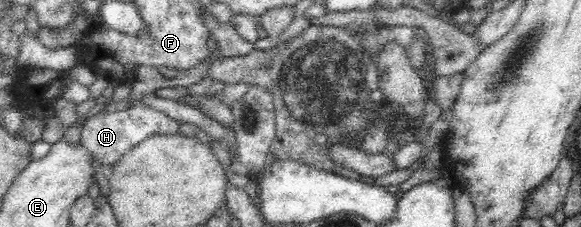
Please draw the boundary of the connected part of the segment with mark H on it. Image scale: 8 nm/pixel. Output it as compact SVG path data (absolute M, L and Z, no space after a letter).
M137 102L128 110L120 110L116 112L101 112L96 116L89 117L83 124L81 131L81 144L88 149L88 152L102 166L113 166L119 161L128 150L141 143L142 140L152 136L153 134L171 135L179 132L180 123L170 118L164 112L155 110L154 108Z

